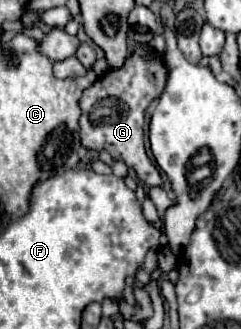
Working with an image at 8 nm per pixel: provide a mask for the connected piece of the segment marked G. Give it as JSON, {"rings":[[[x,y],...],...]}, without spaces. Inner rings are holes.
{"rings":[[[139,44],[133,54],[125,60],[125,66],[117,70],[107,70],[103,76],[95,80],[93,86],[89,86],[79,106],[83,110],[81,114],[81,144],[89,150],[101,152],[107,150],[115,160],[125,162],[131,170],[135,170],[137,180],[147,186],[161,186],[161,176],[155,166],[151,166],[151,160],[145,154],[143,146],[143,116],[145,108],[163,94],[167,84],[167,66],[163,58],[149,48],[147,44]]]}

